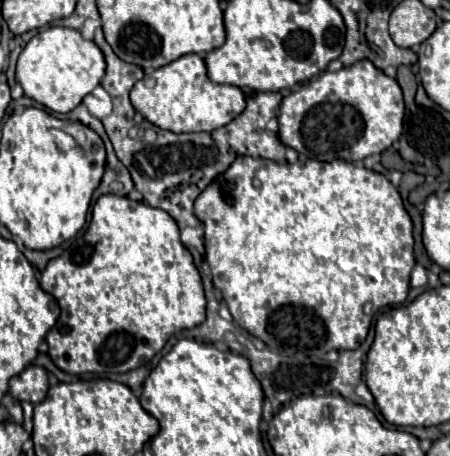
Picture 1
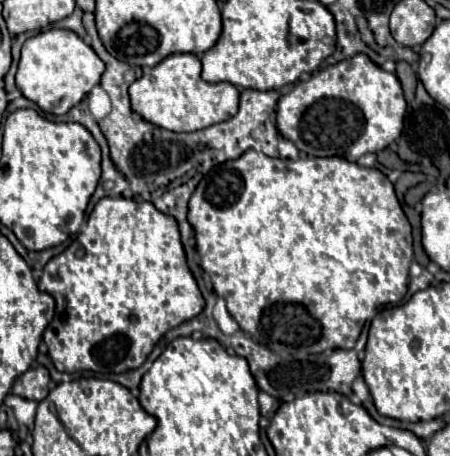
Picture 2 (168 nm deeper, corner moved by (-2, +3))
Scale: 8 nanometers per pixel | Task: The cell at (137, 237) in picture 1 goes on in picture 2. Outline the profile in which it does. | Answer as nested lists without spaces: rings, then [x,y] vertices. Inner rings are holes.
[[[103,197],[93,207],[75,241],[45,265],[39,289],[49,293],[57,303],[55,317],[43,333],[43,341],[49,347],[53,365],[67,373],[123,373],[139,369],[169,329],[197,317],[205,307],[185,261],[177,221],[165,217],[153,203],[137,203],[125,197]]]

